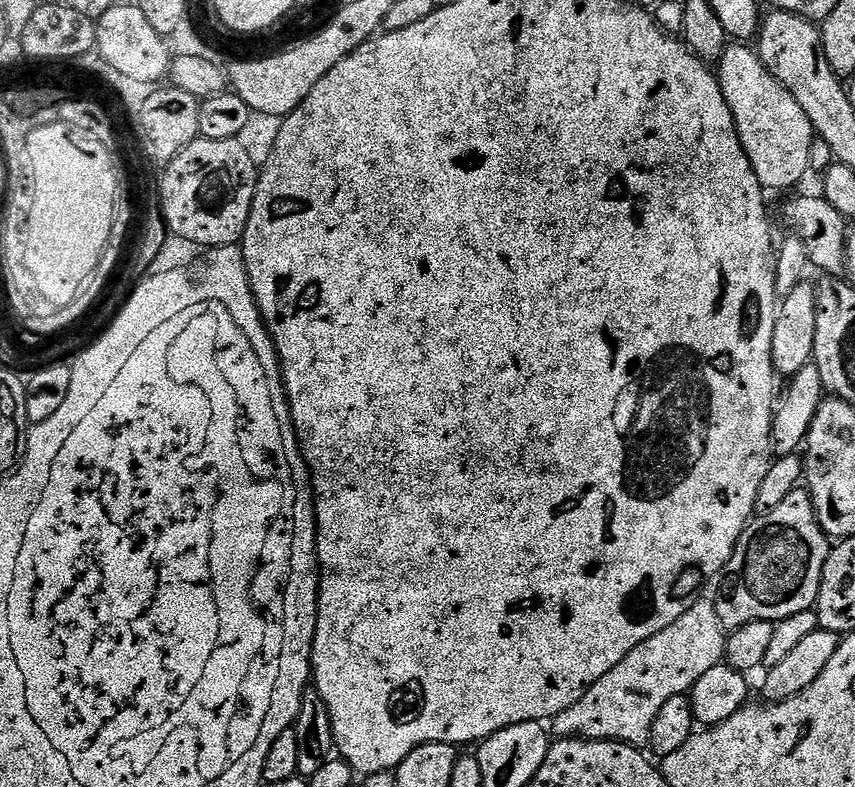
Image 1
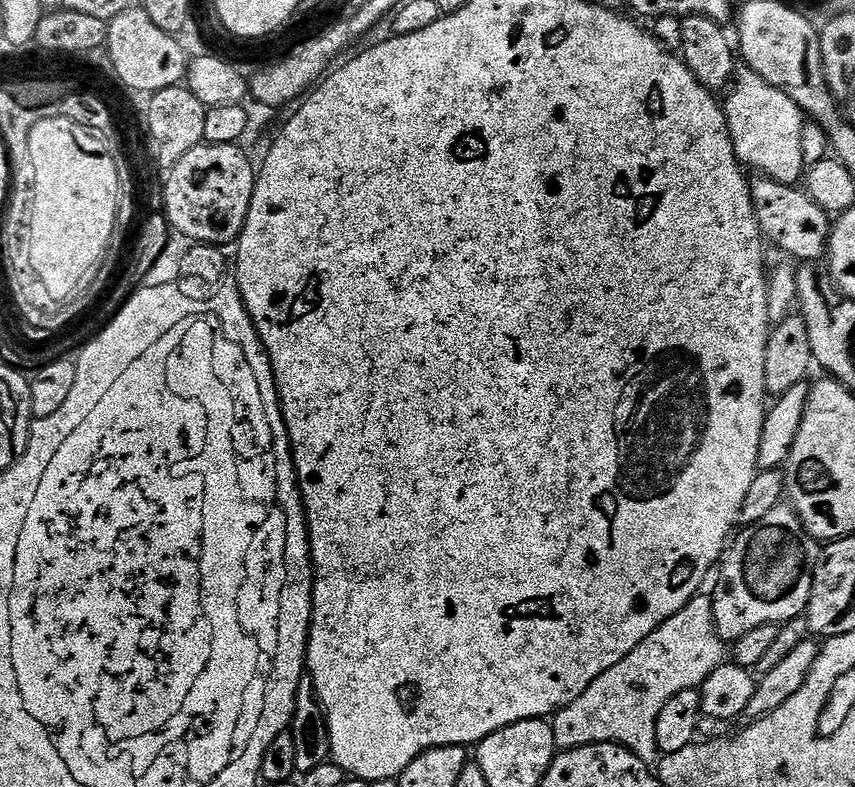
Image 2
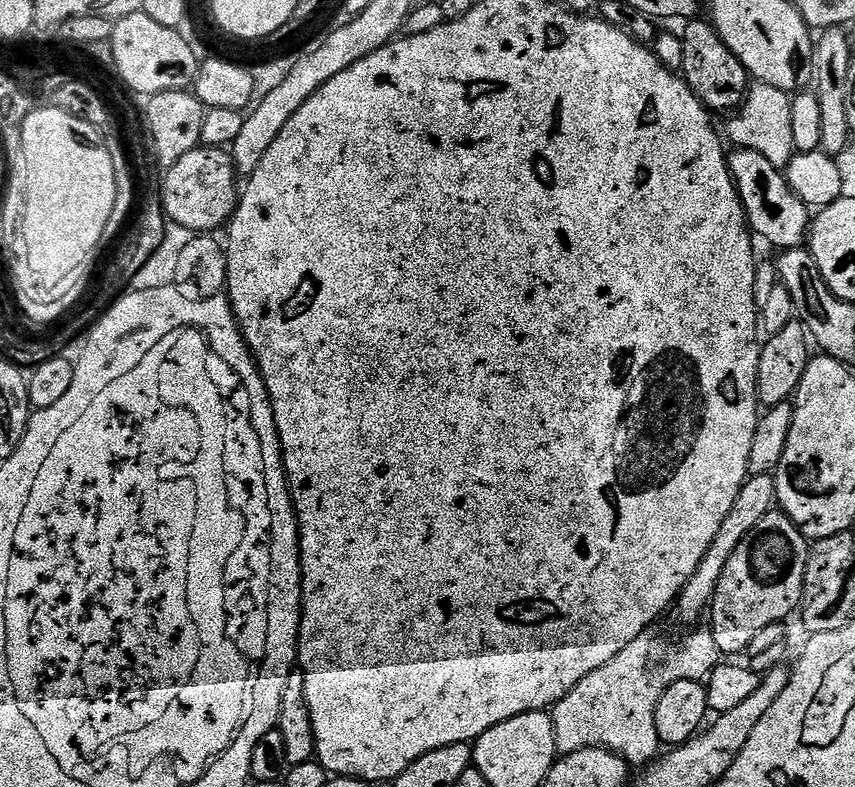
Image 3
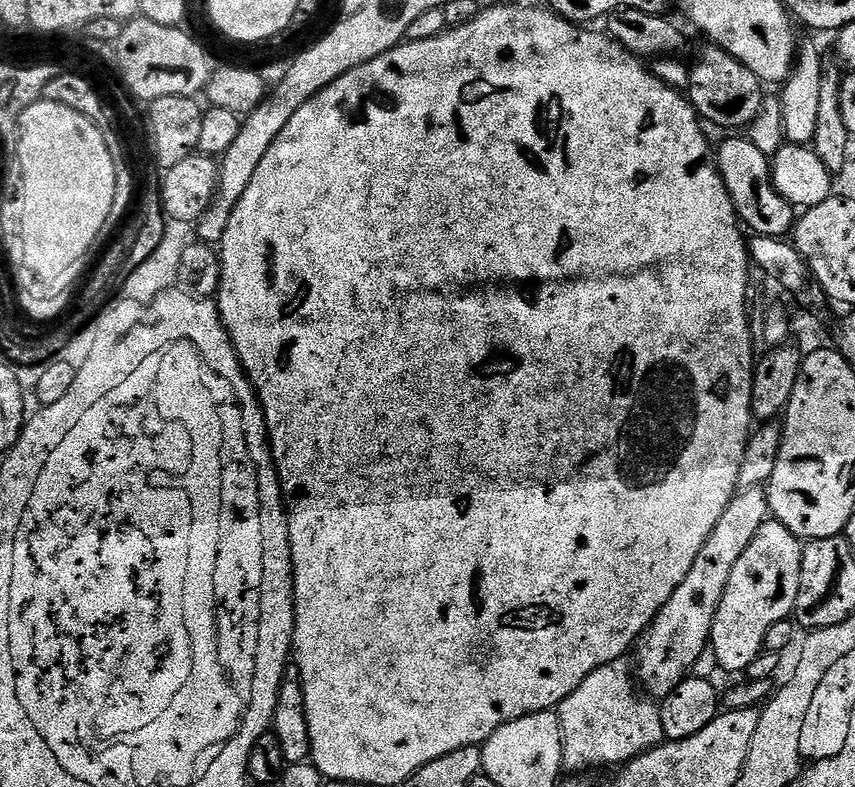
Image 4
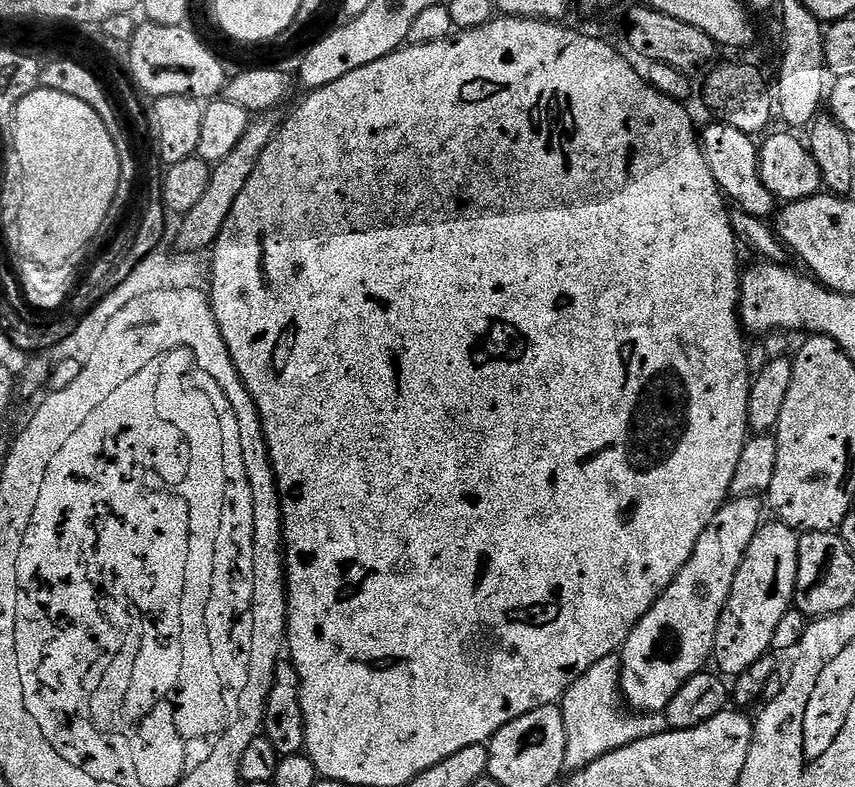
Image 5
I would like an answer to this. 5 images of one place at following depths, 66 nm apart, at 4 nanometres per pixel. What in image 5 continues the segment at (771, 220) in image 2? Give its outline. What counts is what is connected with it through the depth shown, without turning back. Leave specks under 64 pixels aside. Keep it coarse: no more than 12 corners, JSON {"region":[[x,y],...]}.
{"region":[[719,122],[698,141],[705,166],[741,213],[767,221],[774,198],[757,141]]}

